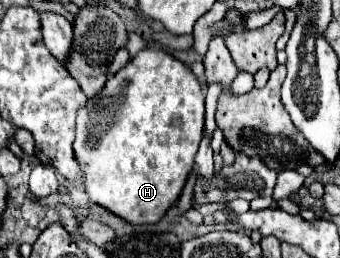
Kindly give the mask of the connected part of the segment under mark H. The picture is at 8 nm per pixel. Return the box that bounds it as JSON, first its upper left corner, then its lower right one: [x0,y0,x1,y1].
[75,49,205,225]

